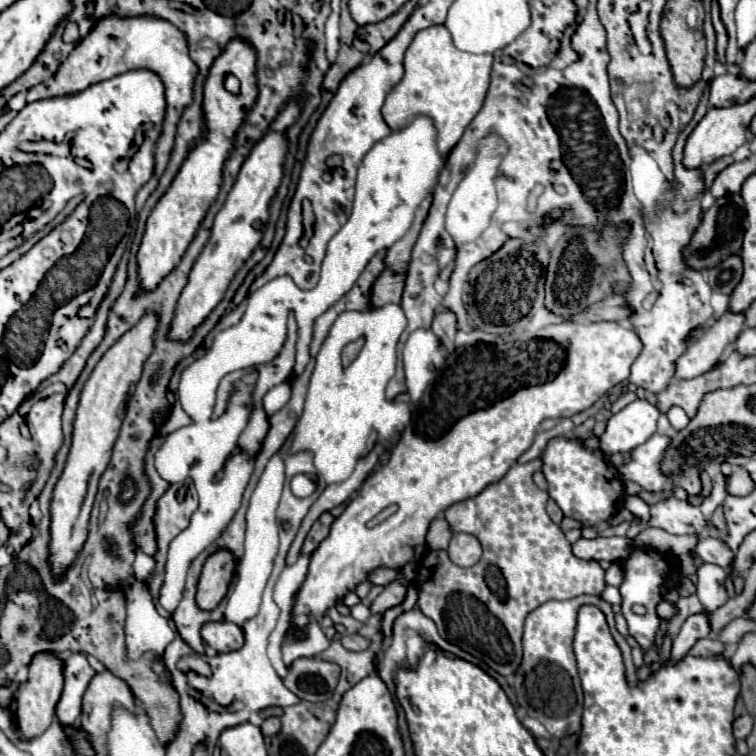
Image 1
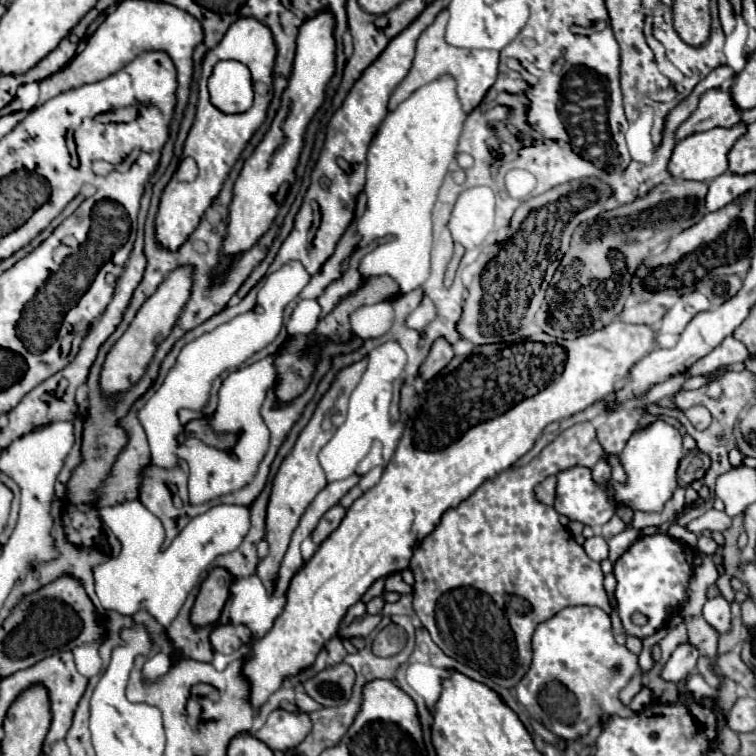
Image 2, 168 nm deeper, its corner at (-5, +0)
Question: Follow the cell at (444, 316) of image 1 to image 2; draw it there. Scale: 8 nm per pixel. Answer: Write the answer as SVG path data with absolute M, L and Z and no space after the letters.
M437 339L427 355L427 359L421 363L419 367L419 377L423 381L429 381L431 377L435 377L449 361L453 359L453 349L445 339Z

